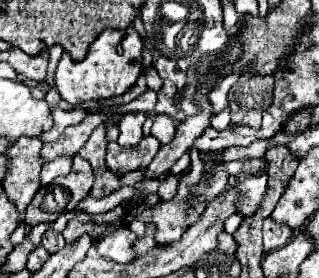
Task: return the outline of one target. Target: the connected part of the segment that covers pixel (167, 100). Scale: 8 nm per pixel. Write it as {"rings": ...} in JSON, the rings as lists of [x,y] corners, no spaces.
{"rings":[[[164,81],[162,89],[158,91],[158,103],[156,103],[156,113],[166,113],[170,115],[172,119],[176,119],[178,122],[182,122],[186,119],[184,111],[178,111],[174,107],[174,93],[176,93],[176,85],[172,85],[172,81]]]}

